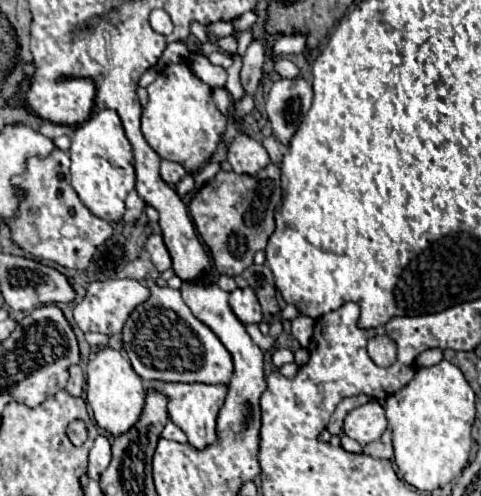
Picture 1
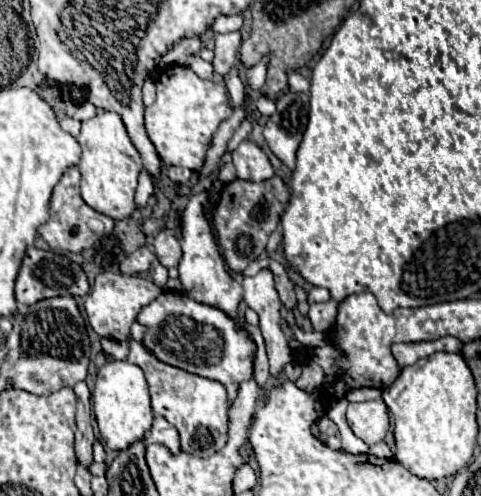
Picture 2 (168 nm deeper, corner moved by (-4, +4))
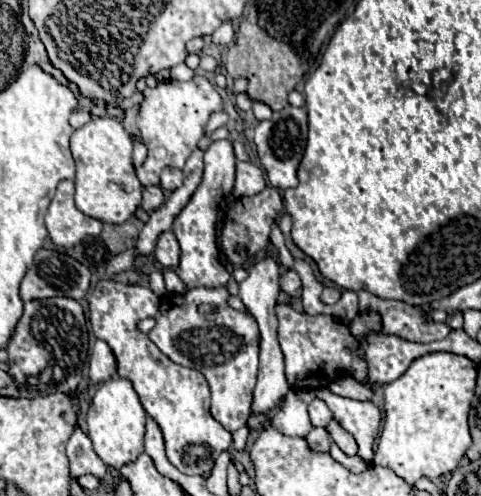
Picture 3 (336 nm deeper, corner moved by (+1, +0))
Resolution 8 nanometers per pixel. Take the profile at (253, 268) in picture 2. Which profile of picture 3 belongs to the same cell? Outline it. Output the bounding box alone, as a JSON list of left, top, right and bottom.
[281,268,301,298]

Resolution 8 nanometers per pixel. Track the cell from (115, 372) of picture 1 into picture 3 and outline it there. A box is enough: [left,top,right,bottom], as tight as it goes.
[87,376,145,470]

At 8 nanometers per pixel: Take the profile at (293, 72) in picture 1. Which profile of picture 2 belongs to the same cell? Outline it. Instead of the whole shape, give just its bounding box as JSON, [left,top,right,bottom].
[288,70,310,92]

